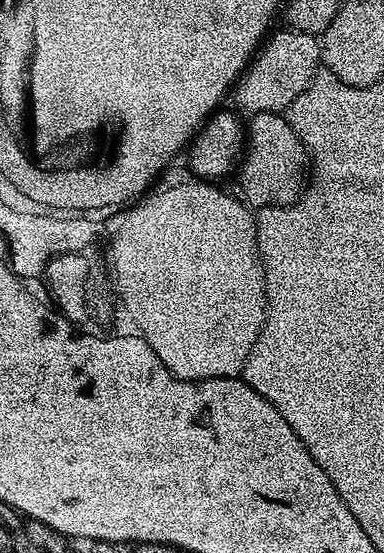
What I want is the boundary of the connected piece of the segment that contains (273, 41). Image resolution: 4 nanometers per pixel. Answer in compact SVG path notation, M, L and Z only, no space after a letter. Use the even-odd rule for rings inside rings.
M289 28L282 30L265 39L234 90L234 102L246 114L280 112L288 108L321 67L320 40L315 35Z

